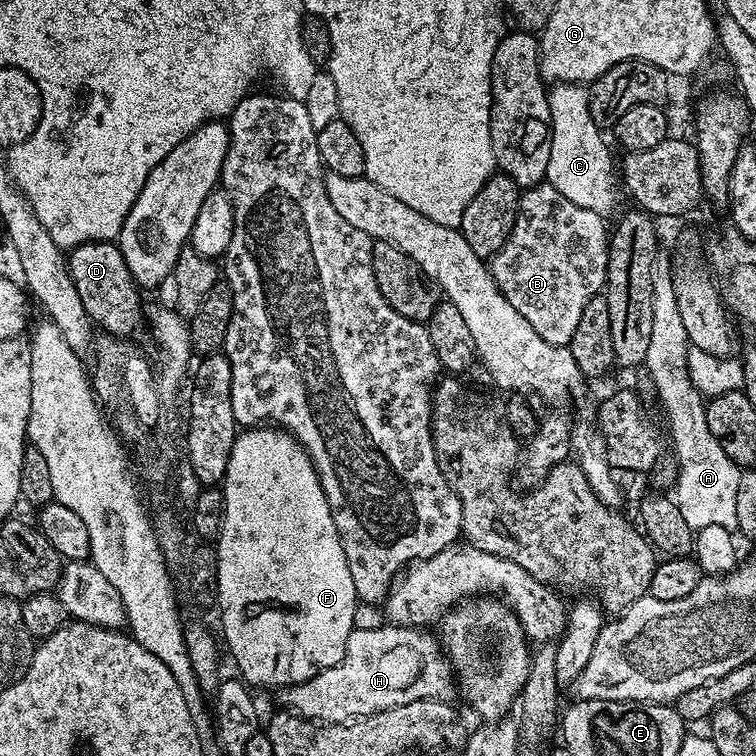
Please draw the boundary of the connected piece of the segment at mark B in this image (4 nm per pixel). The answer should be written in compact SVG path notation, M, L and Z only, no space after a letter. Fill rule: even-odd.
M547 182L527 189L520 197L520 213L514 222L514 230L506 246L492 257L490 271L510 306L514 306L514 310L518 310L546 342L567 346L574 326L578 326L578 318L582 318L582 310L586 310L586 302L607 285L610 228L604 225L604 220L601 213L570 202L570 198L558 194L558 190Z

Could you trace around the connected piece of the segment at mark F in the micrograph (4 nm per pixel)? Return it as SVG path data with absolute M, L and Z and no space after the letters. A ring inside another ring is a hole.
M248 426L248 428L237 435L236 441L232 443L230 450L230 462L226 466L226 474L224 475L224 482L222 491L224 493L224 517L222 518L222 526L220 527L220 539L215 541L214 547L216 550L216 561L218 562L218 594L216 599L218 601L218 609L220 608L220 624L224 627L224 640L228 643L228 648L232 651L232 656L237 660L236 668L239 679L243 680L248 686L254 684L261 684L264 688L280 688L279 690L287 689L289 686L297 683L301 684L305 680L309 680L314 674L323 670L323 668L342 662L344 657L344 640L350 638L354 621L352 621L352 604L354 605L354 593L352 590L352 579L350 578L350 566L345 564L346 554L342 542L339 540L338 530L334 526L334 518L331 516L330 502L326 502L326 494L320 491L320 475L314 471L312 466L312 457L308 455L303 443L297 440L291 431L280 428L256 428L260 426Z

